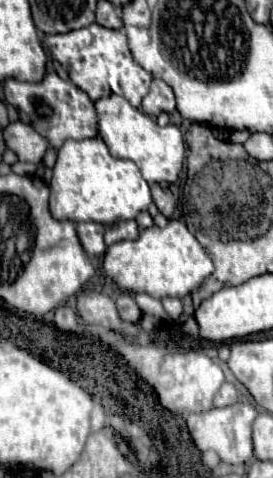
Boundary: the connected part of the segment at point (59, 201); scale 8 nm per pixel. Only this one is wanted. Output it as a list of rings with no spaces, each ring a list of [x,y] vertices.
[[[101,137],[83,141],[67,139],[57,153],[57,163],[53,167],[49,187],[51,215],[55,215],[55,219],[71,219],[75,223],[97,221],[111,225],[123,219],[135,219],[137,213],[147,211],[153,203],[151,189],[135,163],[115,159]]]

